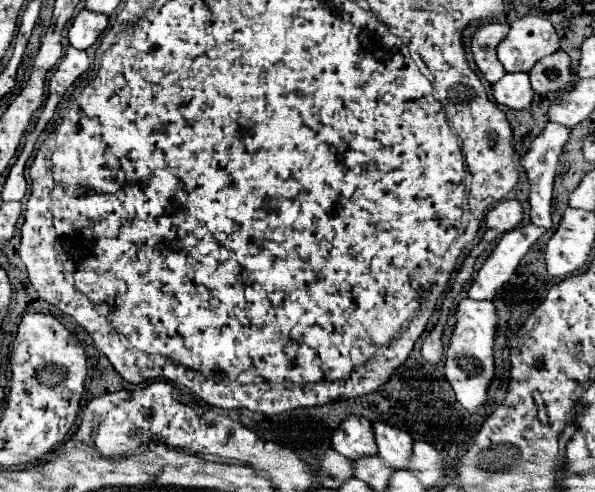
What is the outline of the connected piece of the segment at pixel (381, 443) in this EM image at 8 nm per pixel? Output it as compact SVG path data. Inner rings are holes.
M373 424L375 428L375 438L377 438L377 446L379 446L379 456L395 470L395 468L409 468L409 460L411 460L411 446L413 446L413 438L389 424Z

